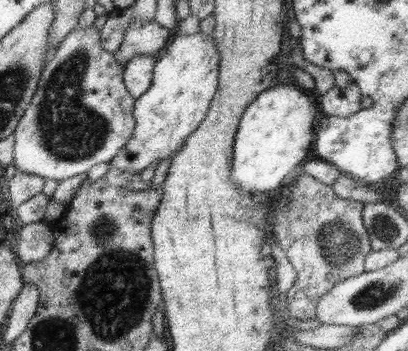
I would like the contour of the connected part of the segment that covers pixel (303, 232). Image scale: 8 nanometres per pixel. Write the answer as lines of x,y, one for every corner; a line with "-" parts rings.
305,173
293,181
293,185
289,187
288,191
286,196
273,202
273,210
268,223
271,224
275,244
283,250
296,274
293,285
285,292
286,313
291,319
313,319
317,300
323,294
341,280
357,276
365,271
364,258
370,250
370,242
362,221
364,205
361,201
337,197
330,185
323,184

